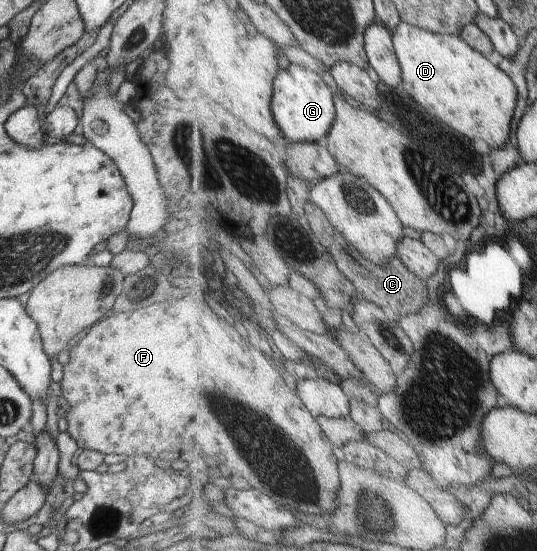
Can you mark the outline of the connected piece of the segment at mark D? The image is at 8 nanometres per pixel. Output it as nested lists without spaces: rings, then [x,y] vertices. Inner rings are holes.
[[[404,21],[392,32],[408,95],[470,140],[483,139],[490,148],[501,148],[508,143],[519,91],[496,63],[464,41],[460,34],[434,33]]]

